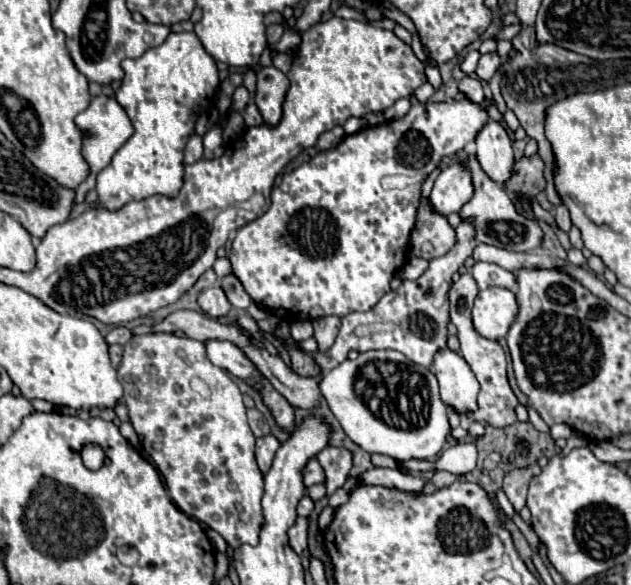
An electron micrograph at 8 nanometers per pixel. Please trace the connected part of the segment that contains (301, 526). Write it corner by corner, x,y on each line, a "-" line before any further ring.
297,518
297,522
289,528
289,546
301,554
307,548
307,518

